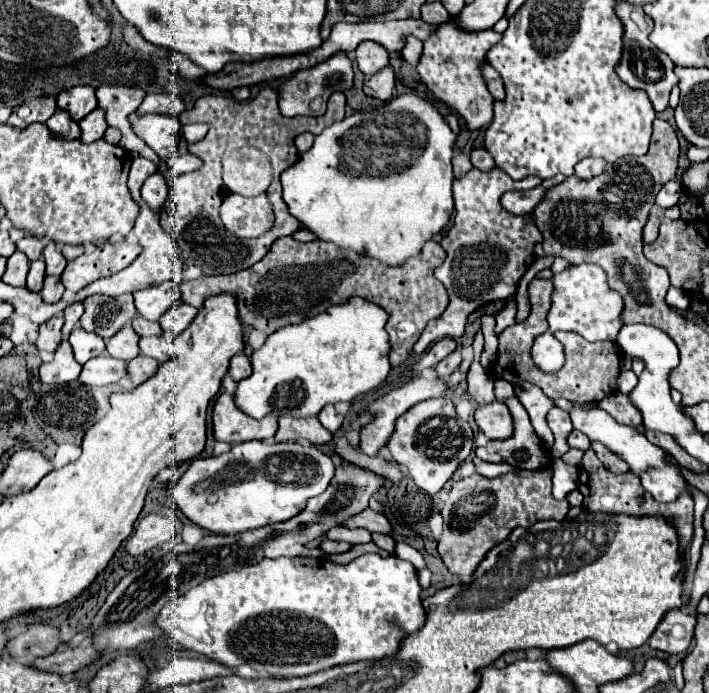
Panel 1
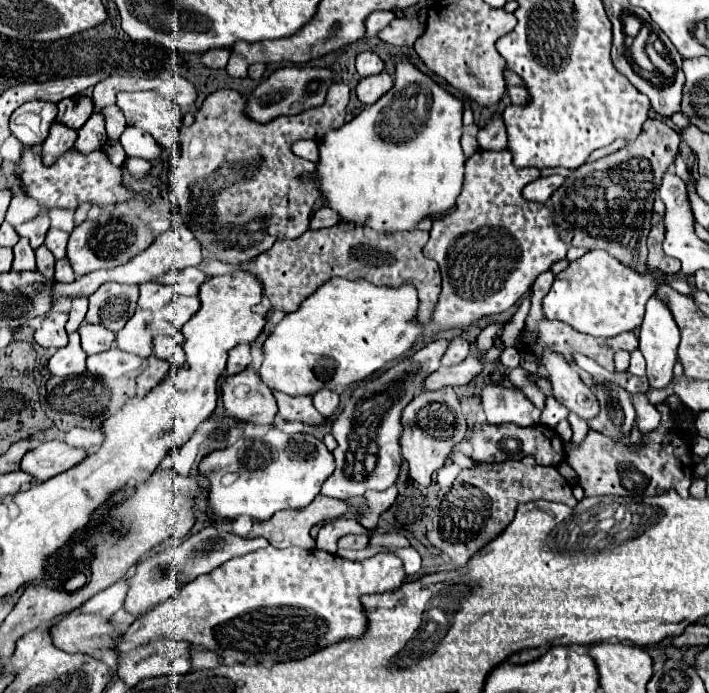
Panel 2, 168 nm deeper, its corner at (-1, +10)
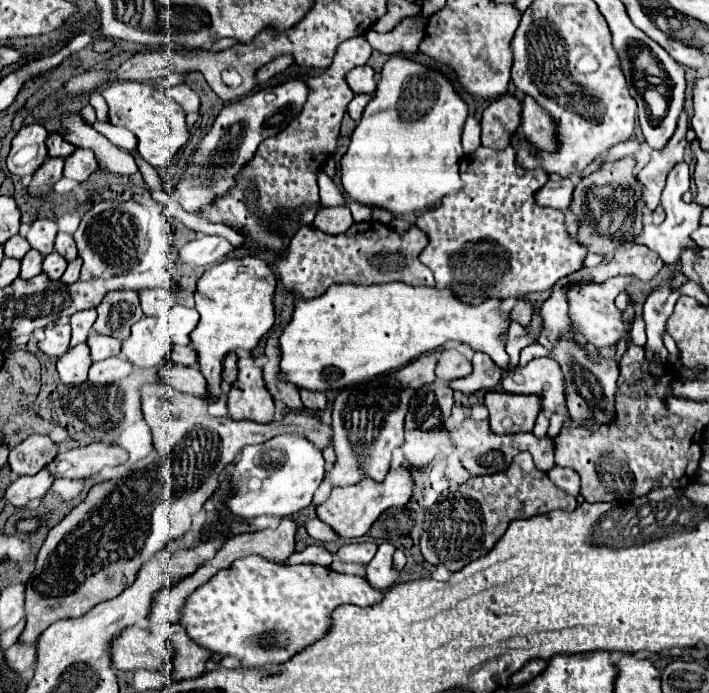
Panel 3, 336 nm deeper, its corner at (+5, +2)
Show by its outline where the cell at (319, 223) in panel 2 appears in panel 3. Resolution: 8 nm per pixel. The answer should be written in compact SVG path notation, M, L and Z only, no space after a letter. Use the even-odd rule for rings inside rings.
M335 206L335 208L321 208L315 214L313 226L327 234L341 234L347 232L353 224L353 216L347 206Z

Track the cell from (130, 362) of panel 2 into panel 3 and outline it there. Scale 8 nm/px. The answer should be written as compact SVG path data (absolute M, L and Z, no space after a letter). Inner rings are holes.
M113 356L113 358L101 360L101 362L93 362L87 378L91 384L113 384L121 378L127 378L131 374L131 368L133 366L125 358Z

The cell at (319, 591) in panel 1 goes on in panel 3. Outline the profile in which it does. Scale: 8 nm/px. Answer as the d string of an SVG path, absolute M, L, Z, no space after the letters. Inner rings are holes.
M247 556L217 572L217 576L213 576L207 584L199 586L183 604L179 624L187 630L187 636L193 642L207 648L215 656L233 656L239 660L241 668L265 668L287 662L307 646L321 640L331 630L331 614L337 606L369 606L377 604L379 600L383 600L383 592L373 588L361 576L339 574L325 566L287 566L269 562L263 556Z

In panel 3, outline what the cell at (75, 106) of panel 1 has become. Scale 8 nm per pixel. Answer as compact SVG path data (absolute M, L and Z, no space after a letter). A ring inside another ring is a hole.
M53 132L49 134L47 138L47 150L49 150L49 156L61 156L61 158L67 158L75 148L73 144L69 144L61 132Z

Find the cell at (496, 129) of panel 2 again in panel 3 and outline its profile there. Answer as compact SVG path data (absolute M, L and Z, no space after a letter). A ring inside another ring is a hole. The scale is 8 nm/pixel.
M511 94L501 96L485 108L481 118L481 146L505 150L509 146L509 132L517 130L521 104Z

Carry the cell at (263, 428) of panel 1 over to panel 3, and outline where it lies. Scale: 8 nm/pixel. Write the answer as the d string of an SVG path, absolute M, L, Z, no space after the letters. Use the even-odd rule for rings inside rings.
M239 358L239 378L227 394L227 408L233 420L251 420L257 424L269 424L273 420L275 404L253 358Z

